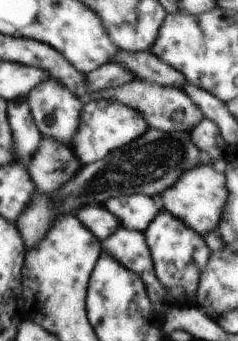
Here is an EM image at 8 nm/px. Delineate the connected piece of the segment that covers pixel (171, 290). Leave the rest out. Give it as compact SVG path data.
M164 209L159 210L158 215L154 217L154 221L143 232L146 243L150 248L156 277L162 282L162 285L177 304L195 305L200 273L206 267L211 254L203 236Z

